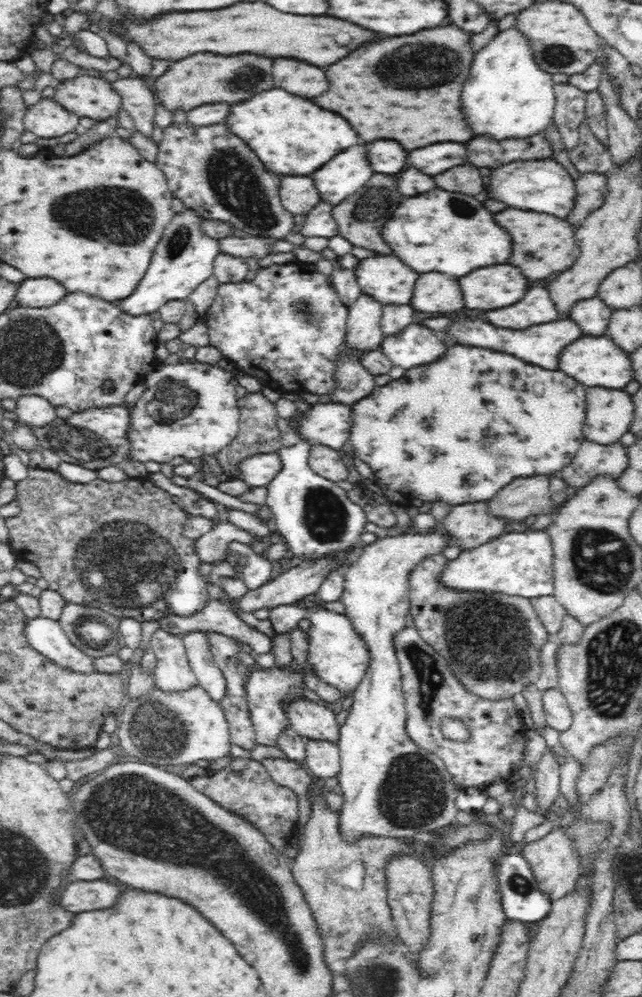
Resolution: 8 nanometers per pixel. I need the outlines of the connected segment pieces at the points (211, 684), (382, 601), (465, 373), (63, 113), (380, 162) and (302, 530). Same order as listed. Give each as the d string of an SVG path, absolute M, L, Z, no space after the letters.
M190 631L181 637L188 662L198 679L197 684L220 703L227 691L227 680L210 650L209 638L202 631Z
M410 530L401 533L393 531L389 536L366 545L346 569L342 604L345 616L350 619L355 632L369 650L369 666L366 674L363 674L362 682L359 682L352 692L353 704L345 724L339 728L337 742L341 758L341 769L337 778L343 798L338 810L339 832L345 843L358 842L358 839L368 838L368 835L412 841L418 833L433 833L434 830L456 823L459 809L455 800L458 790L452 775L437 754L428 753L407 736L407 710L393 642L393 635L406 626L404 618L409 615L409 572L414 570L423 558L443 553L448 546L450 536L447 533L435 530L426 534Z
M452 346L446 355L436 362L406 370L399 380L384 386L376 386L367 396L352 405L354 421L349 434L349 443L354 446L355 456L363 460L375 475L375 483L382 488L385 496L399 505L407 505L411 497L426 502L442 501L450 505L462 505L468 502L487 501L500 488L510 484L512 480L535 475L549 475L562 471L572 462L578 447L586 439L584 436L584 422L586 404L584 404L584 386L578 386L574 378L566 378L560 370L544 370L538 366L526 366L526 362L518 362L518 358L510 358L510 354L494 354L494 350L470 350L470 346Z
M44 97L26 108L22 124L37 137L56 138L75 132L78 116L55 102L55 97Z
M390 140L370 142L368 158L372 162L374 172L382 172L382 174L396 174L408 166L406 150L402 150L398 142L390 142Z
M305 440L290 446L281 446L276 452L282 462L282 470L267 484L268 500L276 528L286 540L288 548L300 558L320 558L338 550L352 550L360 546L360 534L364 532L366 516L358 503L350 501L342 488L315 474L308 466L311 446Z

